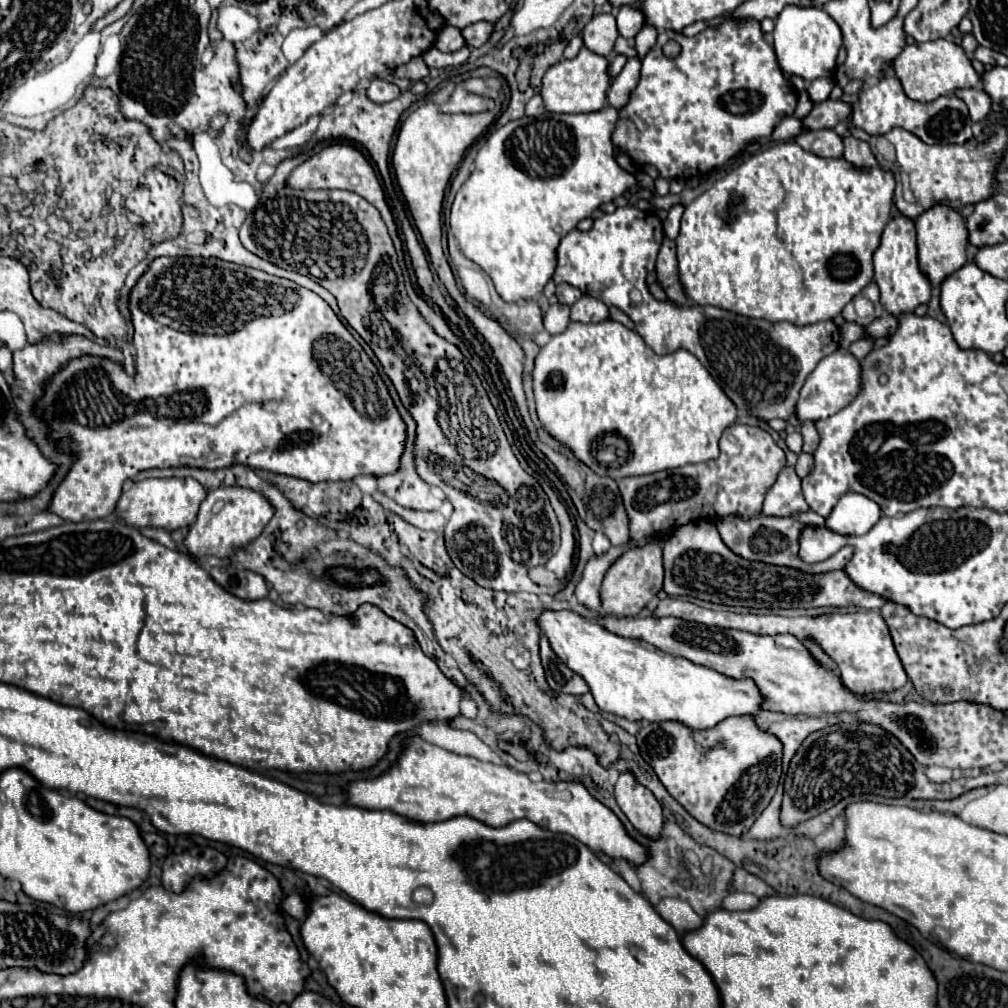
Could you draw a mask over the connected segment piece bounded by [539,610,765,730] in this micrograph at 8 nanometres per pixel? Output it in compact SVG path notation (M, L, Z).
M545 610L539 626L549 636L553 652L589 684L603 712L633 722L673 720L691 730L709 730L729 716L749 716L755 720L763 710L765 696L751 678L729 678L707 666L671 656L643 640L611 634L597 622L567 610Z

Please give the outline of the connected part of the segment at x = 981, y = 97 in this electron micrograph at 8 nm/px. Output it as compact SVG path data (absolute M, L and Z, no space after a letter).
M981 86L967 88L967 90L957 90L955 96L961 98L967 104L973 122L981 122L981 120L985 120L989 116L989 112L991 112L991 96Z

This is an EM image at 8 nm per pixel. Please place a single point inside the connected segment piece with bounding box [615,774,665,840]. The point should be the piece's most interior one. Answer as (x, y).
(638, 804)

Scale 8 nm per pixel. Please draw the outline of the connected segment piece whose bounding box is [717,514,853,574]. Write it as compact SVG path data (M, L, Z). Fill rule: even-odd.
M761 514L759 518L753 518L753 520L741 520L739 516L727 516L727 518L721 518L717 522L717 530L719 530L725 546L745 560L757 560L757 562L775 564L775 566L787 566L787 568L795 568L795 570L801 570L807 574L827 574L833 570L841 570L851 560L853 548L841 548L837 554L833 554L825 562L805 564L797 556L799 530L801 528L803 528L803 524L797 522L795 518L775 518L775 516L765 516L765 514Z

